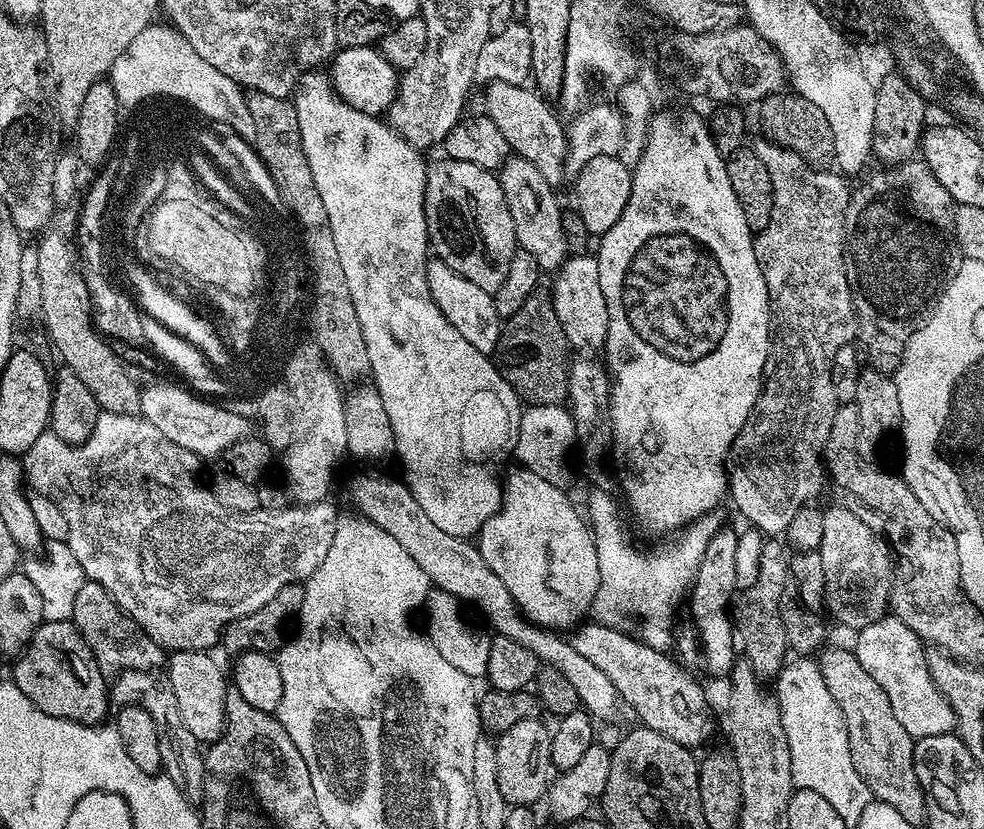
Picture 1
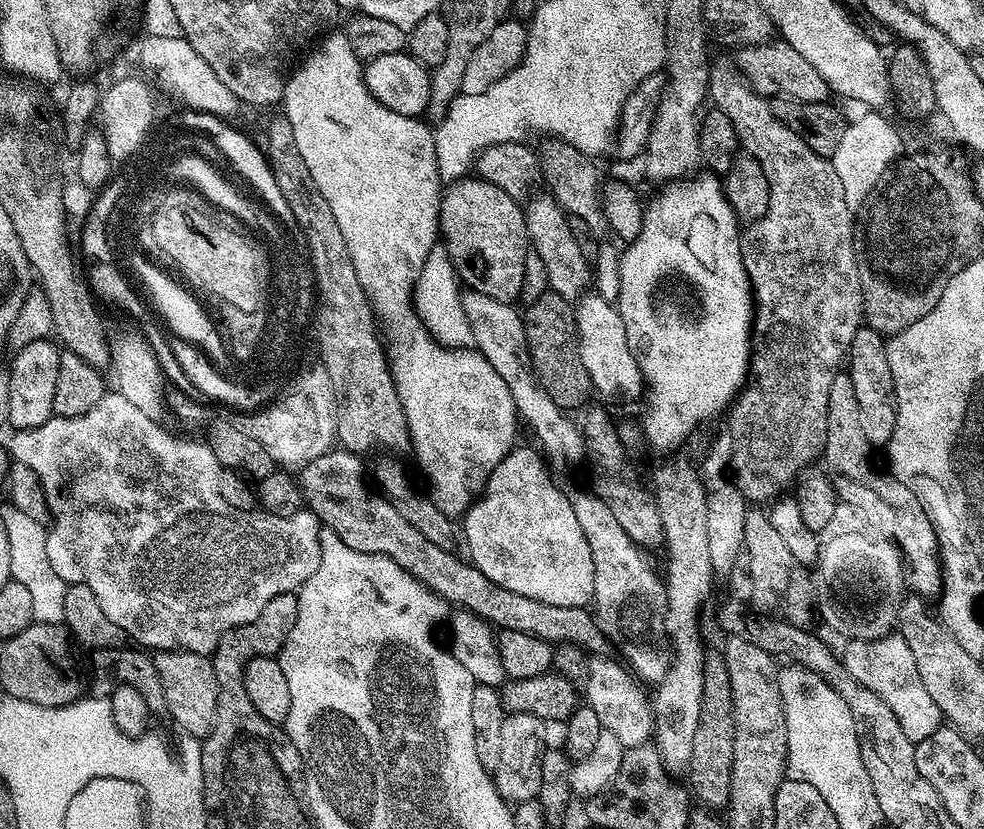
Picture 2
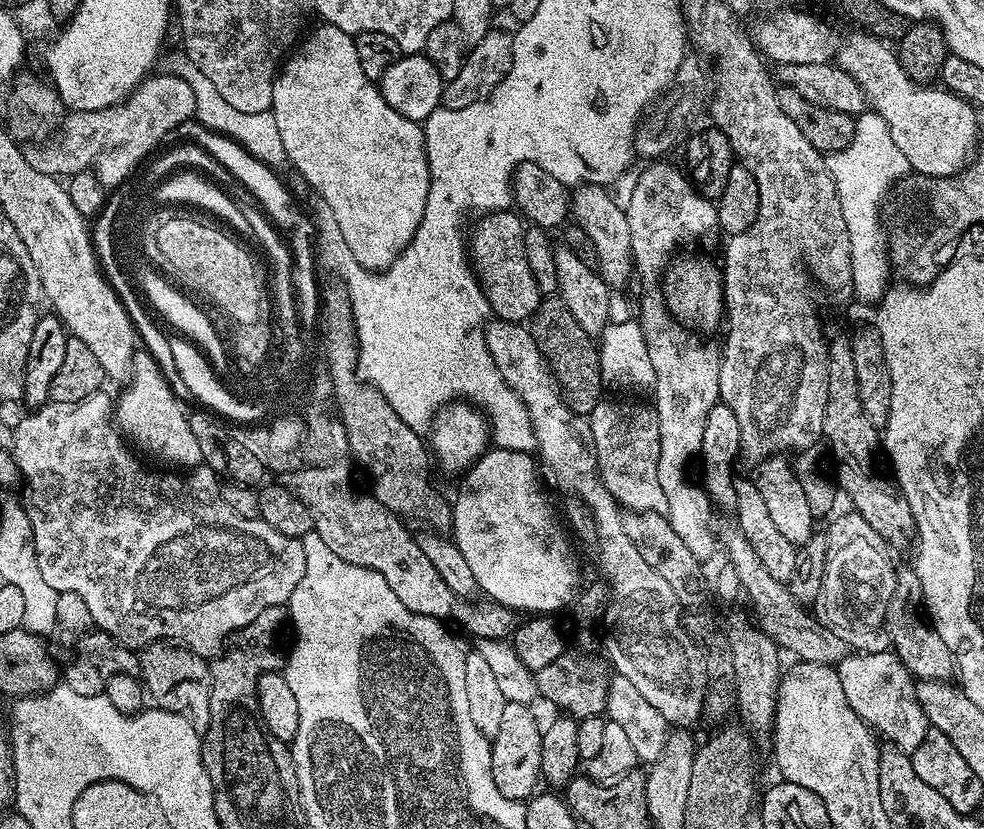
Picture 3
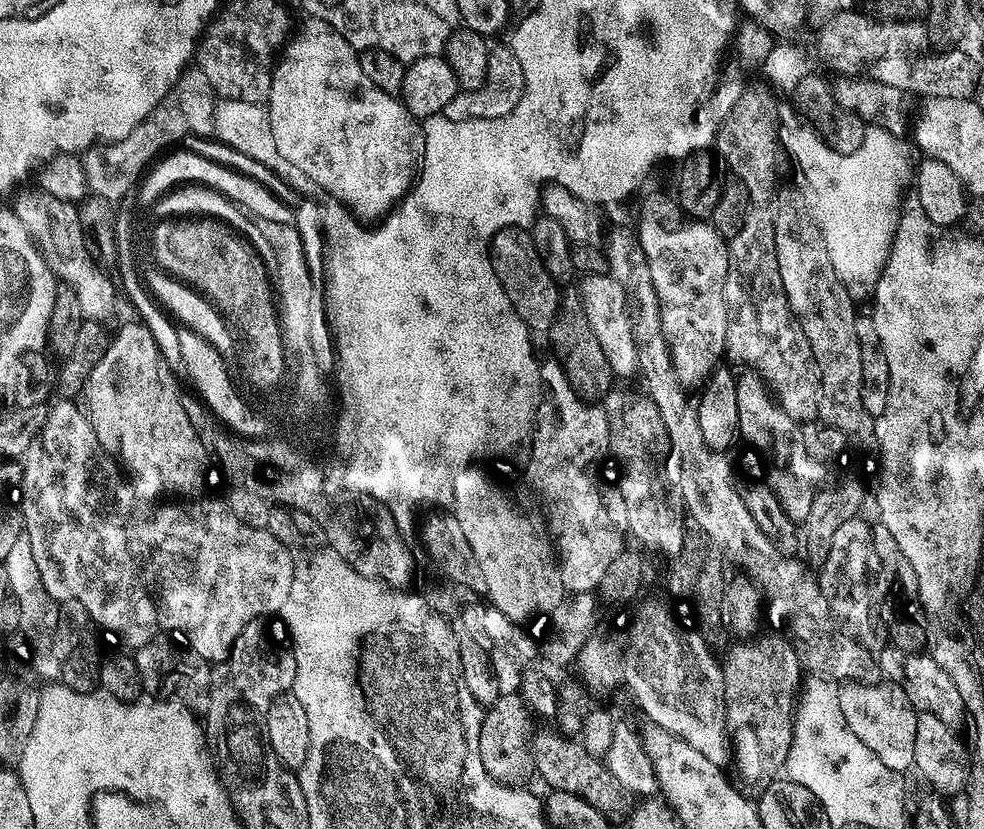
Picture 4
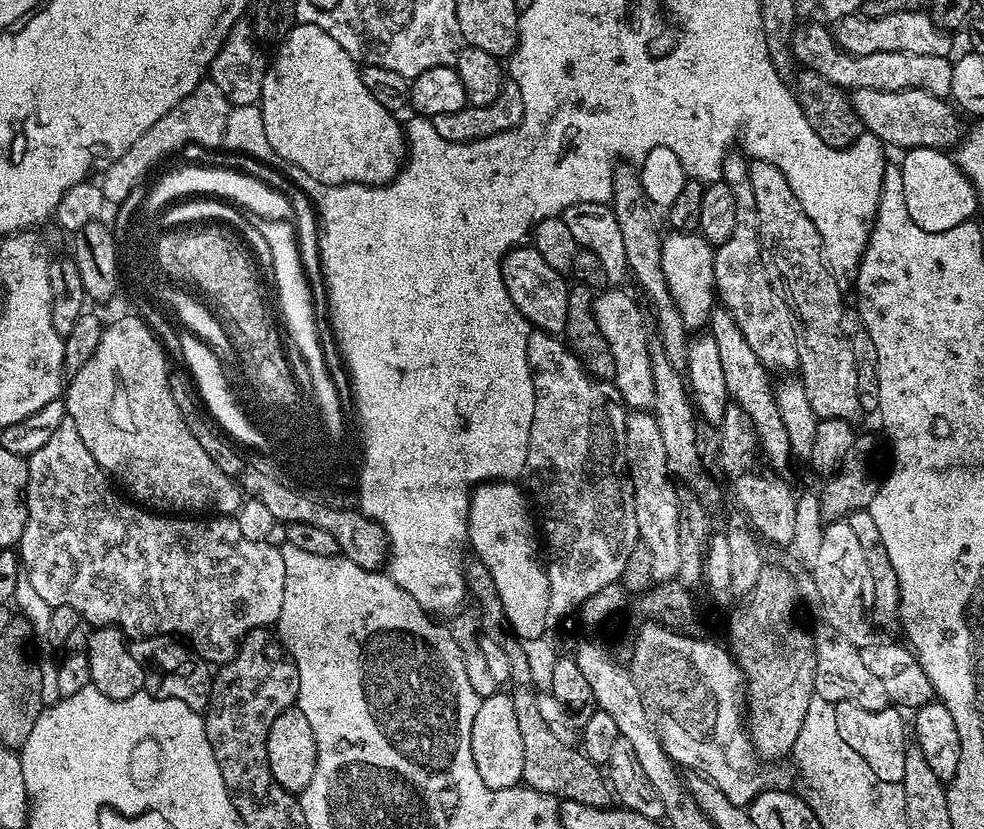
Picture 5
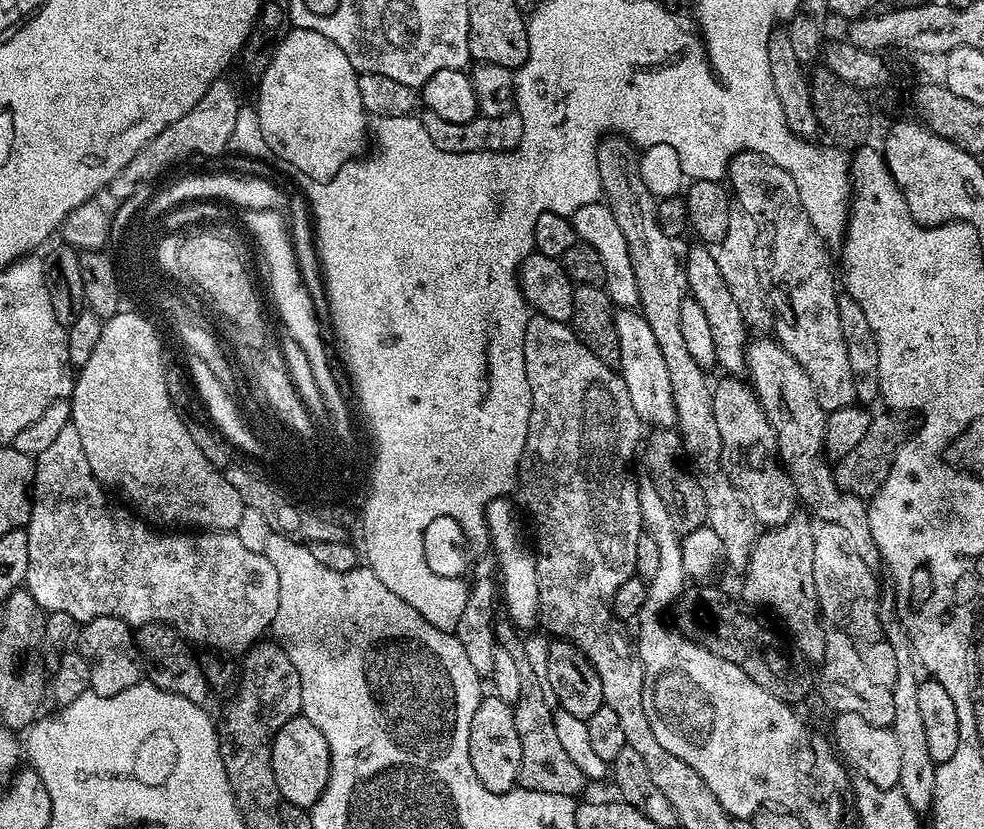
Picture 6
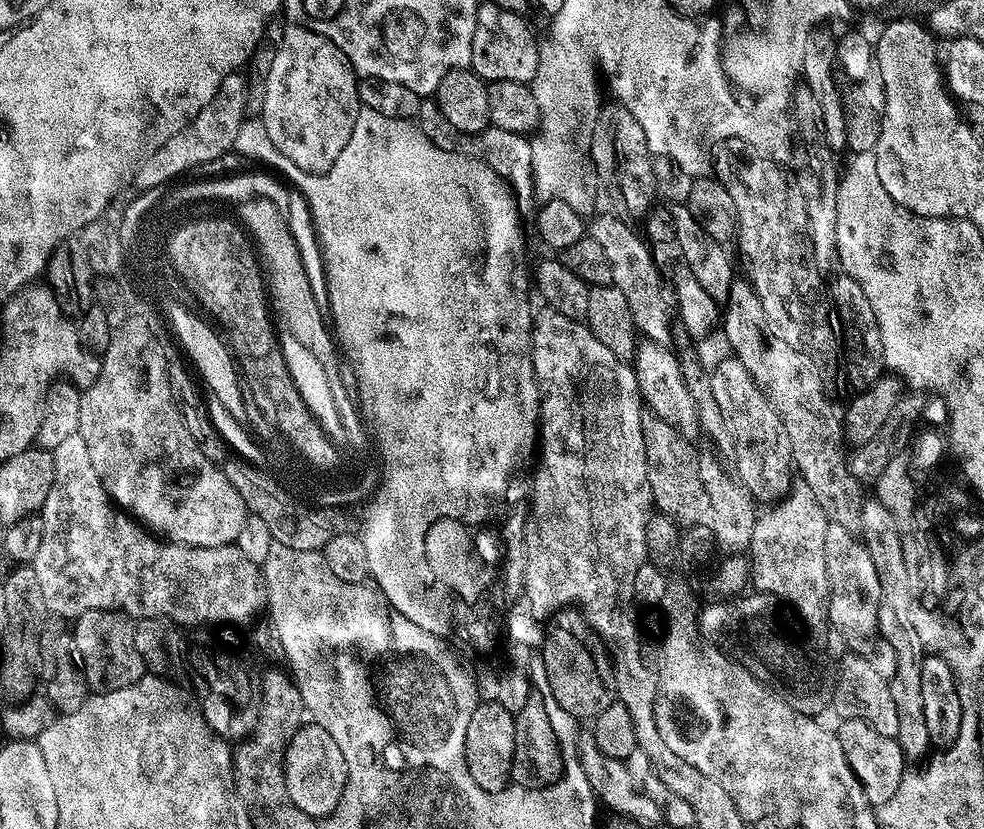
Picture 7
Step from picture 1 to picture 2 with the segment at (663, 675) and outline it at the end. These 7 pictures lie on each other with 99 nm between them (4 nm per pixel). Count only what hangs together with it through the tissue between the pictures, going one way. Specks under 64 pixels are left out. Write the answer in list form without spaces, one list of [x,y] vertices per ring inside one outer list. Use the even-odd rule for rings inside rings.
[[[409,524],[408,544],[400,548],[398,564],[445,603],[454,604],[453,607],[471,612],[473,616],[480,617],[501,631],[513,630],[533,635],[554,646],[562,643],[578,645],[593,655],[603,655],[609,649],[609,642],[598,630],[595,617],[589,609],[552,606],[522,594],[514,594],[491,583],[475,565],[467,561],[464,563],[454,555],[456,554],[449,549],[428,542],[414,526]]]

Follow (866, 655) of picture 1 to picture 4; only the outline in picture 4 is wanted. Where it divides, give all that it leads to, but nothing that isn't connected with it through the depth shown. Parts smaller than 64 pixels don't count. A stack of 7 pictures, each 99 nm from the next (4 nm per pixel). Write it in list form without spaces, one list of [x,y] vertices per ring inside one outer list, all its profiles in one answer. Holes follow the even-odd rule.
[[[854,684],[839,685],[842,718],[854,734],[858,734],[862,746],[870,746],[874,754],[893,774],[900,774],[914,765],[914,730],[918,713],[907,701],[906,694],[896,684]]]

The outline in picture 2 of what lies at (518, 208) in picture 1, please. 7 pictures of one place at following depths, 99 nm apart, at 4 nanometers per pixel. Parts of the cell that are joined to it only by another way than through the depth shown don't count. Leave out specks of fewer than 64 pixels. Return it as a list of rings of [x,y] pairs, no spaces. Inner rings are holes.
[[[537,195],[524,208],[528,243],[531,251],[536,252],[546,266],[549,289],[562,294],[562,298],[566,298],[569,302],[576,302],[589,291],[588,283],[592,280],[592,272],[588,269],[591,268],[590,261],[582,254],[582,250],[578,250],[578,241],[574,239],[574,233],[570,230],[570,222],[564,209],[552,199],[551,195],[543,195],[540,197]]]

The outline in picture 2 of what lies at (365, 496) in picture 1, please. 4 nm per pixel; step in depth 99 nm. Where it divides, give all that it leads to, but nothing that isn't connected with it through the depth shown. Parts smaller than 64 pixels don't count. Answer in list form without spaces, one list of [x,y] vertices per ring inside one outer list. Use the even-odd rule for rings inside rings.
[[[608,654],[593,655],[588,662],[588,679],[582,692],[588,695],[587,707],[598,714],[605,732],[615,734],[627,750],[649,743],[654,736],[654,713],[649,697],[644,697],[641,683],[623,663],[611,660]]]

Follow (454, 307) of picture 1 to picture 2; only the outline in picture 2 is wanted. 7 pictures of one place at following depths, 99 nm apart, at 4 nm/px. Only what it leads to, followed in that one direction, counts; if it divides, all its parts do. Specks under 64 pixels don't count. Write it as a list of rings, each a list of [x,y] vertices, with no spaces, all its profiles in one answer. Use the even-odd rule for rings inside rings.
[[[468,290],[462,295],[462,310],[466,310],[466,322],[470,322],[470,334],[475,351],[482,353],[486,362],[490,362],[490,366],[494,366],[494,370],[498,370],[498,378],[502,378],[502,382],[506,382],[506,390],[510,390],[510,394],[514,398],[519,419],[523,423],[525,420],[529,430],[536,435],[537,442],[535,441],[535,443],[546,461],[548,474],[552,477],[554,486],[558,486],[558,490],[562,490],[566,494],[566,498],[570,498],[570,506],[574,510],[578,527],[582,530],[582,534],[586,534],[586,542],[590,542],[590,558],[594,558],[592,600],[594,605],[596,604],[594,617],[598,630],[605,636],[613,649],[616,647],[625,656],[623,659],[627,661],[631,671],[641,681],[649,680],[652,686],[659,685],[665,674],[668,673],[668,669],[672,667],[672,650],[664,625],[664,615],[668,606],[668,589],[665,581],[662,579],[661,573],[659,576],[644,561],[645,553],[628,537],[626,530],[622,530],[622,526],[618,526],[618,521],[606,506],[606,502],[602,502],[602,498],[595,496],[587,487],[580,488],[579,482],[572,477],[576,472],[576,467],[579,464],[581,467],[586,460],[584,435],[580,432],[579,423],[575,419],[571,420],[568,417],[571,415],[565,409],[559,408],[554,402],[554,398],[550,398],[546,394],[546,390],[540,388],[536,376],[532,373],[532,366],[528,363],[524,318],[519,311],[515,312],[514,309],[512,304],[498,302],[494,298],[486,298],[486,294]]]

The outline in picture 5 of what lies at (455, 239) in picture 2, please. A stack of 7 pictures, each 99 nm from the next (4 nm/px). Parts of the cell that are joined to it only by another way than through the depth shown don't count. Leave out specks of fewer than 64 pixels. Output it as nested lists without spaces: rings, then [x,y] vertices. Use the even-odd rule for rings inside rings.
[[[531,246],[510,249],[500,261],[500,273],[514,306],[518,306],[533,329],[553,334],[563,333],[566,326],[566,298],[570,287],[565,273],[546,266],[546,258],[542,258],[542,254],[538,254],[538,250]]]

